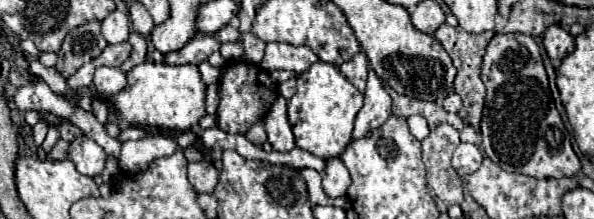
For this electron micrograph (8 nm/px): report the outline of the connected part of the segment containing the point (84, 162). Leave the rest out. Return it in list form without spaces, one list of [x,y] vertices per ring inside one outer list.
[[[79,136],[69,146],[69,160],[73,160],[75,168],[85,176],[97,176],[105,168],[107,154],[105,150],[91,138]]]

